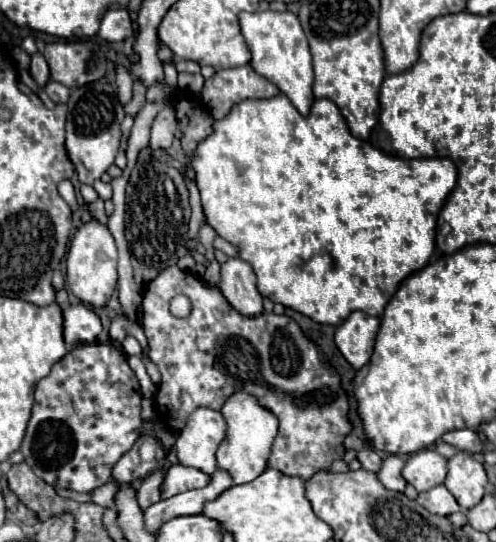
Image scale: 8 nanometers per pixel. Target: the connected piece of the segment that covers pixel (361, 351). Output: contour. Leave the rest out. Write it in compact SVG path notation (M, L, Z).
M360 310L352 312L346 318L346 322L342 322L336 328L334 342L336 342L338 350L342 352L342 356L356 370L362 368L370 360L378 328L380 328L380 320L374 316L368 316Z

